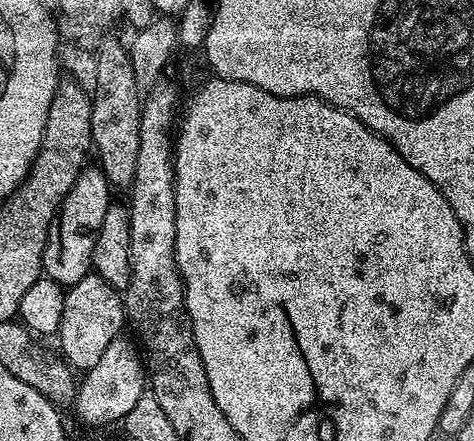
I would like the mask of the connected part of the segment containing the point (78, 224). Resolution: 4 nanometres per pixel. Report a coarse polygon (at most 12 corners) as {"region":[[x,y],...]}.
{"region":[[100,168],[80,171],[42,253],[63,287],[91,272],[112,188]]}

